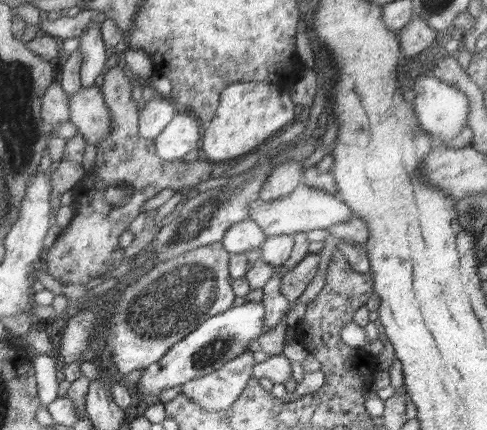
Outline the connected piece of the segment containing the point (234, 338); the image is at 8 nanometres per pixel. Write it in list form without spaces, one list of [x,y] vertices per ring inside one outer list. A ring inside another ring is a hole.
[[[248,301],[205,320],[196,331],[174,344],[163,359],[143,370],[139,382],[134,385],[138,396],[143,396],[141,406],[158,398],[163,390],[182,386],[190,383],[190,380],[218,371],[240,353],[248,351],[249,344],[263,333],[264,315],[265,308],[261,302]]]

